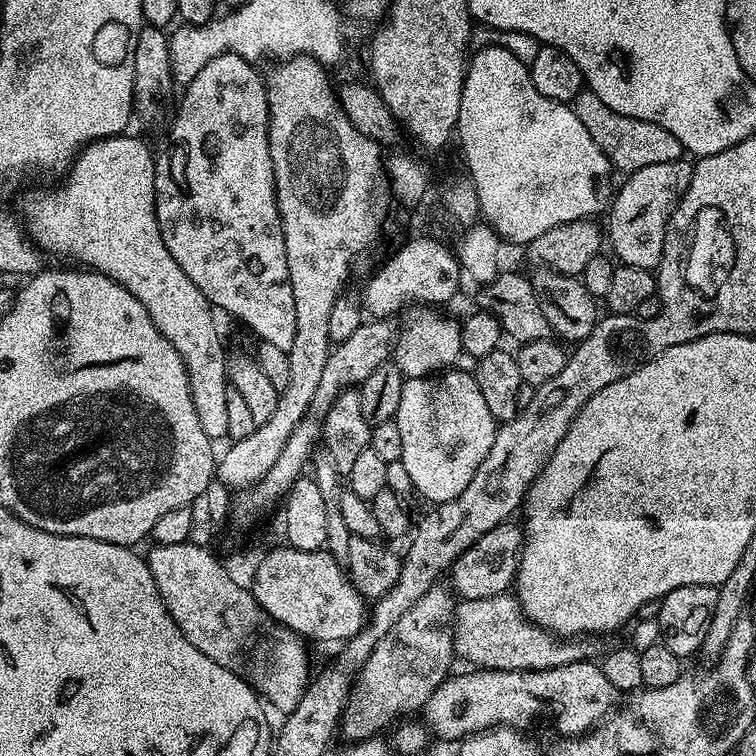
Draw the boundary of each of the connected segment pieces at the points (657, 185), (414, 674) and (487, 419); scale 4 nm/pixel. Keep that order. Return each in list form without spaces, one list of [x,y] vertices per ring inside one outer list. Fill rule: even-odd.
[[[681,158],[674,162],[657,162],[655,166],[642,166],[642,170],[625,179],[628,181],[621,188],[619,185],[615,189],[606,213],[606,240],[612,243],[611,255],[620,264],[649,270],[659,268],[668,216],[676,208],[680,195],[690,186],[693,165],[686,161]]]
[[[437,586],[426,590],[394,626],[390,626],[390,634],[374,646],[370,658],[362,666],[362,670],[355,677],[352,686],[352,695],[348,698],[348,707],[344,709],[342,717],[342,736],[344,740],[355,742],[358,740],[368,740],[371,736],[383,733],[383,728],[391,722],[395,716],[408,718],[411,712],[419,713],[424,707],[424,703],[438,690],[438,686],[443,680],[447,680],[453,671],[452,660],[454,661],[454,649],[452,646],[452,634],[449,625],[452,623],[454,615],[454,596],[447,587]]]
[[[445,370],[435,376],[423,376],[413,380],[405,379],[402,386],[402,402],[398,402],[396,421],[398,431],[402,433],[402,463],[410,474],[415,491],[420,491],[435,506],[442,502],[450,502],[450,498],[458,498],[462,490],[466,490],[470,478],[474,478],[474,470],[482,466],[482,458],[490,454],[490,446],[496,437],[498,422],[490,414],[486,402],[482,398],[482,390],[478,390],[478,382],[471,371],[456,372]]]

